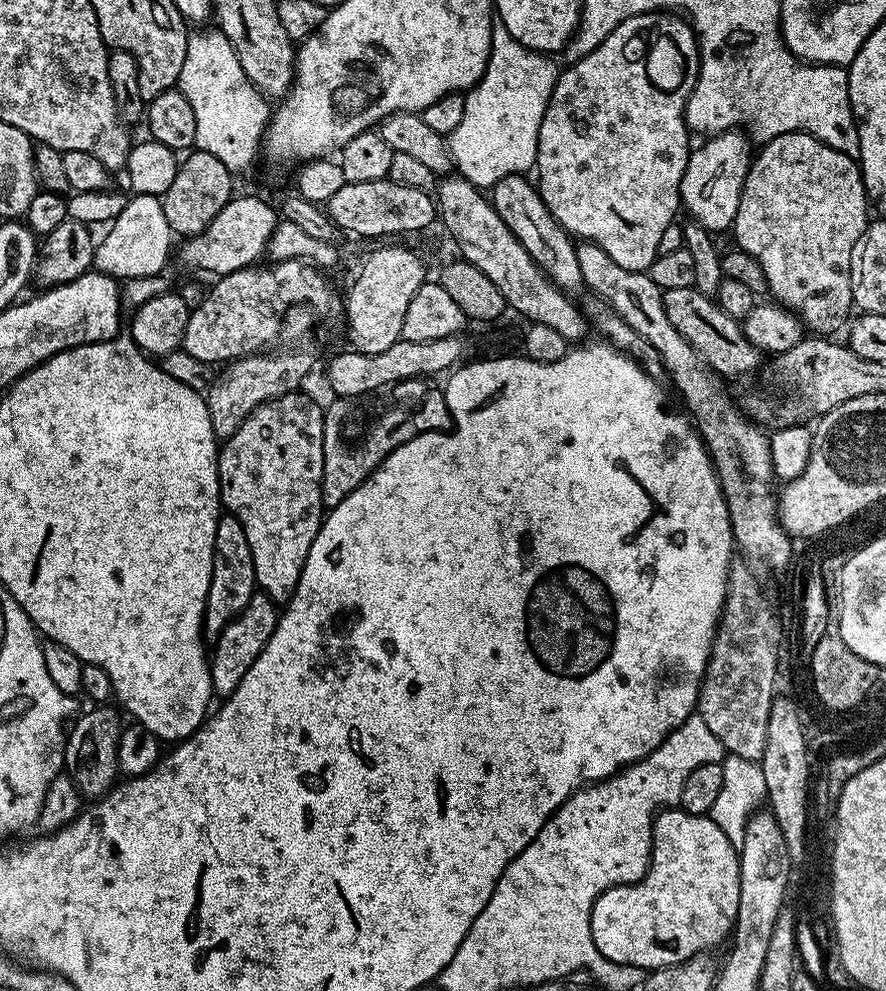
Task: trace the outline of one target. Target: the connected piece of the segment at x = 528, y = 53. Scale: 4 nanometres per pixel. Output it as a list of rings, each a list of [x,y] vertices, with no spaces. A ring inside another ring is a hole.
[[[500,19],[493,21],[491,56],[484,77],[467,91],[462,121],[448,137],[453,165],[471,184],[484,190],[504,177],[535,167],[538,130],[560,73],[551,60],[518,42]]]

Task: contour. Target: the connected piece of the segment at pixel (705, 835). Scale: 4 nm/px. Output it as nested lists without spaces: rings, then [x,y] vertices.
[[[668,806],[656,813],[656,820],[652,823],[652,857],[648,863],[648,872],[636,884],[623,884],[617,888],[606,890],[594,902],[592,907],[592,921],[590,930],[596,943],[596,950],[606,957],[611,957],[618,964],[630,964],[633,968],[641,970],[655,970],[665,968],[671,964],[680,964],[689,960],[691,956],[712,950],[715,944],[720,944],[733,931],[738,914],[738,894],[740,893],[740,857],[738,852],[730,844],[726,834],[714,824],[709,815],[699,816],[683,812],[678,806]]]

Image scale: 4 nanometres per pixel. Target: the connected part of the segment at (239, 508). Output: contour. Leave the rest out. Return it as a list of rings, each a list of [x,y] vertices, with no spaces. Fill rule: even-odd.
[[[297,390],[279,396],[277,400],[267,400],[262,406],[258,406],[238,426],[238,430],[226,441],[223,441],[222,447],[218,452],[220,462],[220,502],[226,509],[227,515],[233,516],[242,524],[246,532],[246,539],[250,544],[250,552],[253,555],[254,574],[256,575],[256,587],[263,595],[271,598],[272,603],[277,606],[283,606],[288,603],[288,599],[294,594],[298,586],[298,578],[302,578],[302,570],[306,558],[310,554],[310,546],[314,538],[320,532],[320,525],[324,523],[326,509],[324,499],[322,498],[322,462],[324,461],[324,408],[316,405],[308,396],[303,396],[303,391]]]

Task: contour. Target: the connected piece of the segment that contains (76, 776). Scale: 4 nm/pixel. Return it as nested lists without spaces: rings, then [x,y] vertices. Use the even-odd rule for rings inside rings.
[[[92,706],[89,709],[85,716],[77,715],[67,729],[63,771],[72,779],[74,786],[78,786],[81,797],[99,798],[105,796],[118,780],[118,742],[122,723],[116,717],[115,707]]]

